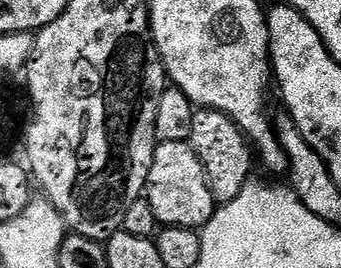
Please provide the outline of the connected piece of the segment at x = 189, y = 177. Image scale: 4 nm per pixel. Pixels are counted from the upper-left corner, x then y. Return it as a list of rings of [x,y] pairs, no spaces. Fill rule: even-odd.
[[[169,141],[155,148],[153,165],[149,169],[145,198],[153,209],[153,217],[163,227],[194,227],[201,229],[213,217],[215,198],[197,153],[190,142]]]

